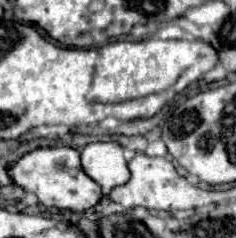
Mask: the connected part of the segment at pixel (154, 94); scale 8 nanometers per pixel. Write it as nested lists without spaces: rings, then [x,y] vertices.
[[[148,38],[140,42],[130,42],[130,40],[112,42],[100,48],[100,60],[98,60],[100,74],[94,74],[90,100],[104,104],[130,100],[124,104],[124,112],[114,112],[114,118],[126,122],[150,118],[156,112],[160,112],[162,106],[173,99],[176,92],[182,92],[190,82],[206,74],[216,64],[216,60],[218,60],[216,50],[210,44],[204,44],[202,40],[188,42],[188,40]]]

